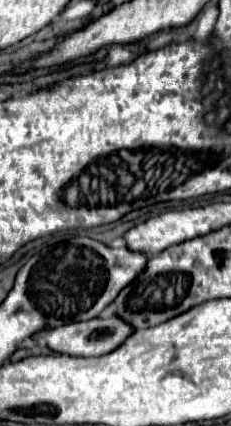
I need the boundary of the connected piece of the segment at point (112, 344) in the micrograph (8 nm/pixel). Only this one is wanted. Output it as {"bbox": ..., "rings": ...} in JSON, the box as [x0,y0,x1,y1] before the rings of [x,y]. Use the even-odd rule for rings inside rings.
{"bbox":[33,316,133,356],"rings":[[[117,316],[93,318],[87,322],[73,322],[57,330],[41,330],[33,340],[45,340],[53,352],[69,356],[103,356],[121,346],[133,328]]]}

